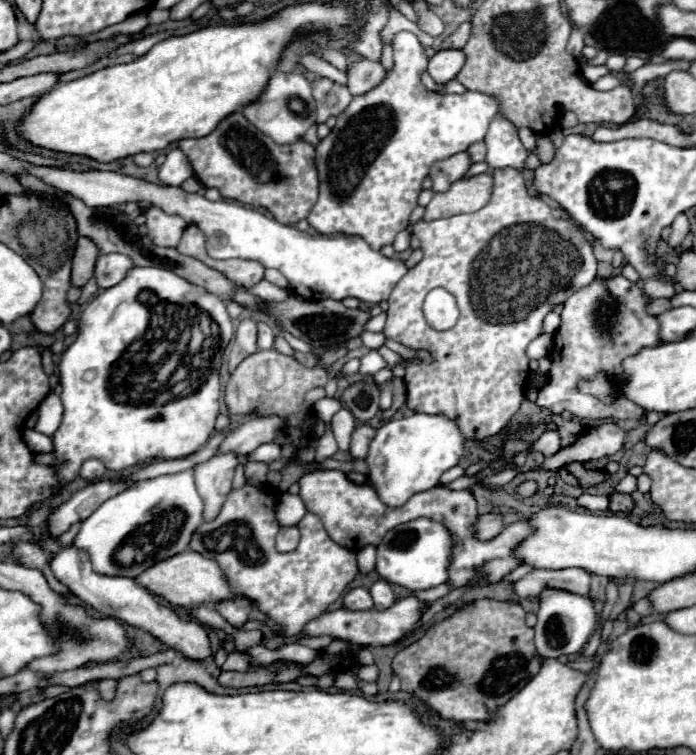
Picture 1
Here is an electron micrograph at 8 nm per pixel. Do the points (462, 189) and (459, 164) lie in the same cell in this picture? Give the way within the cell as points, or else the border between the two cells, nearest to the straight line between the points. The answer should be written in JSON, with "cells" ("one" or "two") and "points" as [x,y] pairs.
{"cells":"two","points":[[434,193],[446,192],[455,182],[457,182],[457,180],[460,180],[461,178],[465,177]]}

